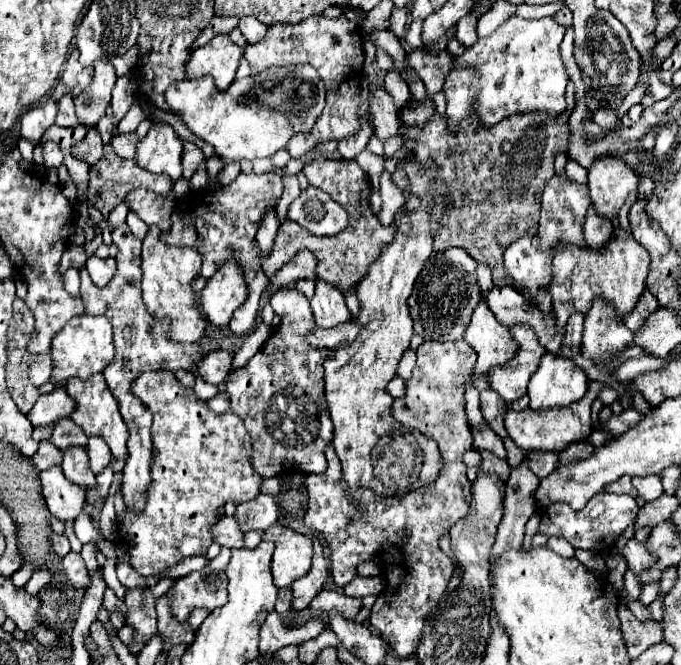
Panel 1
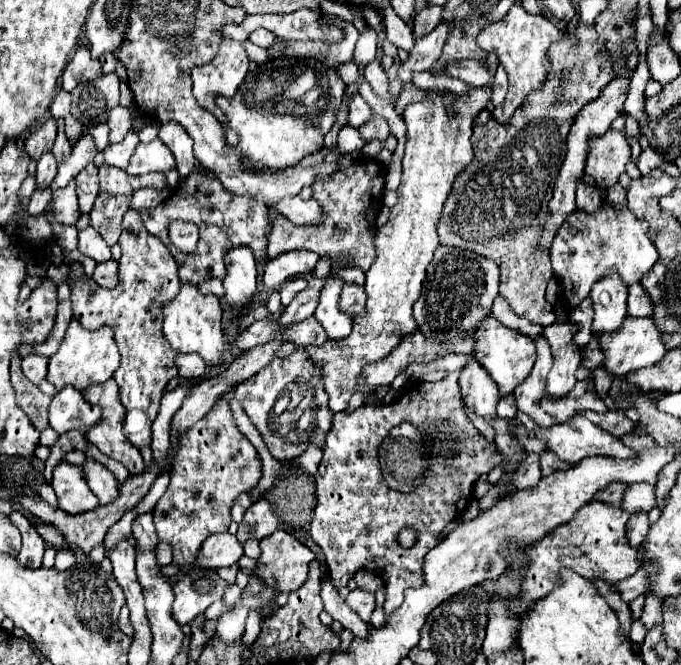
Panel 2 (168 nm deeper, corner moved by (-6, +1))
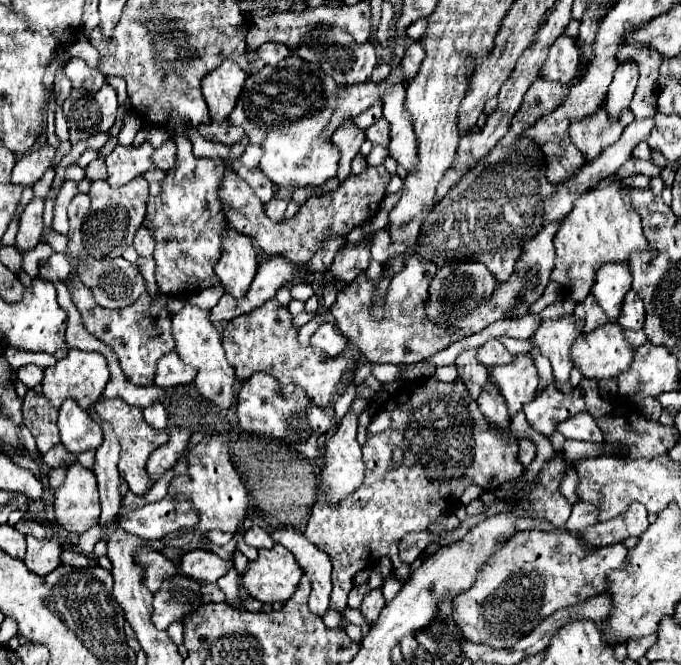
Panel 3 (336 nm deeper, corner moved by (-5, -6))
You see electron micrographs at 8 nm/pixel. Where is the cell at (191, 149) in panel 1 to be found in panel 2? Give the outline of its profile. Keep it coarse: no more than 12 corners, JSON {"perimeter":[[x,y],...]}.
{"perimeter":[[177,122],[159,126],[157,138],[171,148],[181,178],[197,166],[193,142]]}

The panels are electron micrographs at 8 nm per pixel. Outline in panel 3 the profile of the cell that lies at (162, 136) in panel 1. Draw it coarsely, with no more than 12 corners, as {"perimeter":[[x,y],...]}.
{"perimeter":[[116,145],[106,159],[108,185],[126,185],[152,167],[154,147]]}

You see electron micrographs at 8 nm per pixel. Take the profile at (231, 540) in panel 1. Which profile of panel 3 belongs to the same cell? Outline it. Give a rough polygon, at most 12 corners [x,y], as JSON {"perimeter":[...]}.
{"perimeter":[[202,549],[186,551],[180,573],[216,583],[230,565]]}

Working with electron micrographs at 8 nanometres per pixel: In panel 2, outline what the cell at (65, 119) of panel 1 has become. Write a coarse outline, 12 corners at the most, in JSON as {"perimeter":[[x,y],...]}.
{"perimeter":[[59,90],[51,104],[55,118],[71,114],[71,94]]}

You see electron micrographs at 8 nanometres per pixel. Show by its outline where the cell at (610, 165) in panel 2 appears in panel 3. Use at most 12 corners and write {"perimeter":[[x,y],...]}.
{"perimeter":[[602,109],[570,125],[570,139],[592,161],[624,125]]}

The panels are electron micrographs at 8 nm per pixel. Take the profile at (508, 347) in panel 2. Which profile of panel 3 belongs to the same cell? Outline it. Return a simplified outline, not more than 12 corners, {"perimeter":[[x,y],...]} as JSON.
{"perimeter":[[530,355],[492,367],[510,417],[536,395],[538,371]]}

